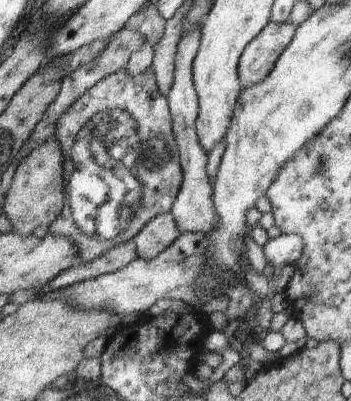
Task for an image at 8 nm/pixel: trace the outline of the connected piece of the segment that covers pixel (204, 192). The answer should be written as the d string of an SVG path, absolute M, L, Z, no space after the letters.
M189 30L181 32L176 42L176 52L174 56L173 82L167 102L170 103L171 123L174 126L174 140L178 152L178 164L181 170L181 187L175 200L173 200L169 214L173 216L173 222L177 226L177 232L180 234L198 231L202 234L208 234L217 226L217 216L211 204L211 190L209 181L205 174L206 152L197 144L197 136L194 132L195 118L198 114L198 105L196 95L192 86L191 66L193 58L197 53L199 45L199 30Z

